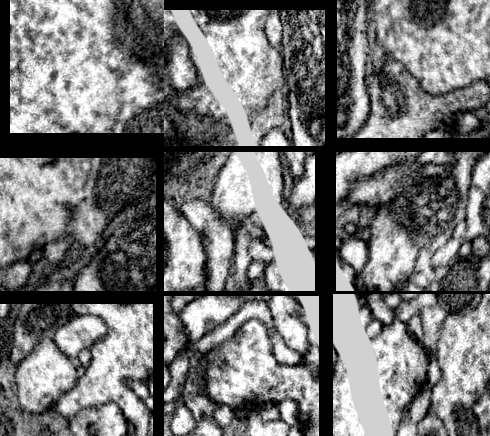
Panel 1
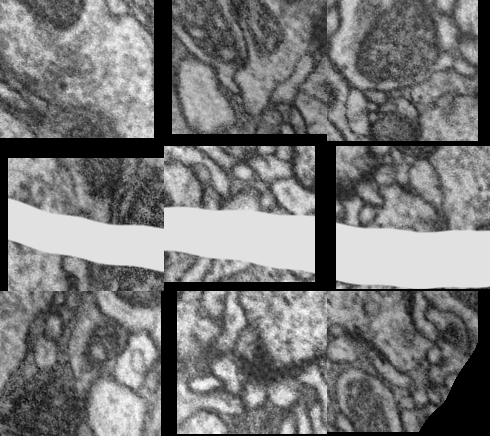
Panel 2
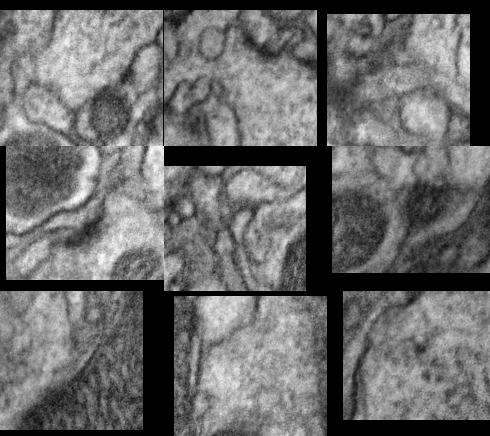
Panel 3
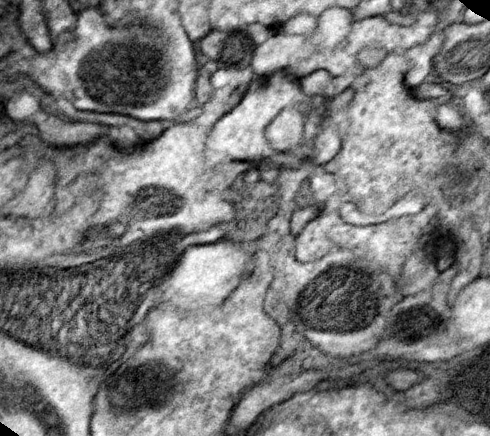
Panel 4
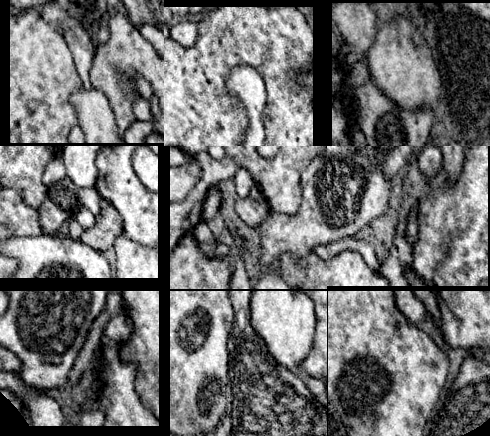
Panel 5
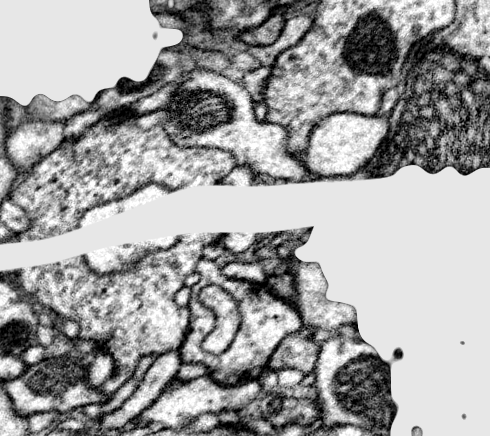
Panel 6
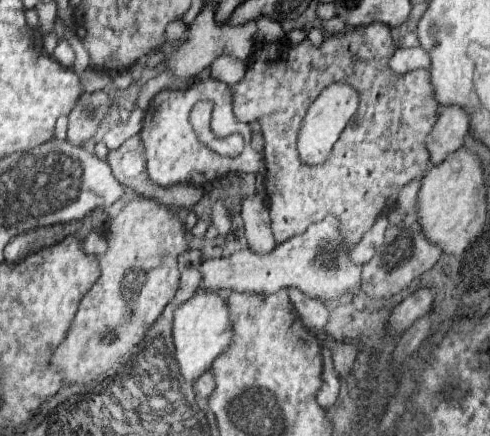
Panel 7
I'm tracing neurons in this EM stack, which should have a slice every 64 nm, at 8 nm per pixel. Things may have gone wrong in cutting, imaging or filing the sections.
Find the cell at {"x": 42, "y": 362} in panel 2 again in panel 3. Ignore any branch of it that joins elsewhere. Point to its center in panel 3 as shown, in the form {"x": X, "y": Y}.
{"x": 475, "y": 248}

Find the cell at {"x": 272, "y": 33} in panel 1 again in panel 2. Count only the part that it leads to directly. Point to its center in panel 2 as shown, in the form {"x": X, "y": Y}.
{"x": 115, "y": 4}

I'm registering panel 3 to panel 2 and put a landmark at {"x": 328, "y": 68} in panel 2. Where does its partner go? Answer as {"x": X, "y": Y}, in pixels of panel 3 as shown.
{"x": 99, "y": 190}

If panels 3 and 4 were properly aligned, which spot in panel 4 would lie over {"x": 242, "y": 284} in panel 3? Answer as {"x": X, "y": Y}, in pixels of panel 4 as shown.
{"x": 271, "y": 267}

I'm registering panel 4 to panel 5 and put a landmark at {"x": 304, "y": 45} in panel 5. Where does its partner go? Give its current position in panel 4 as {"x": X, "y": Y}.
{"x": 476, "y": 232}

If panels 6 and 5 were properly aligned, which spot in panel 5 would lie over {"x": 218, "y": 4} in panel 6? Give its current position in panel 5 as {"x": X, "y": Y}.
{"x": 443, "y": 230}

